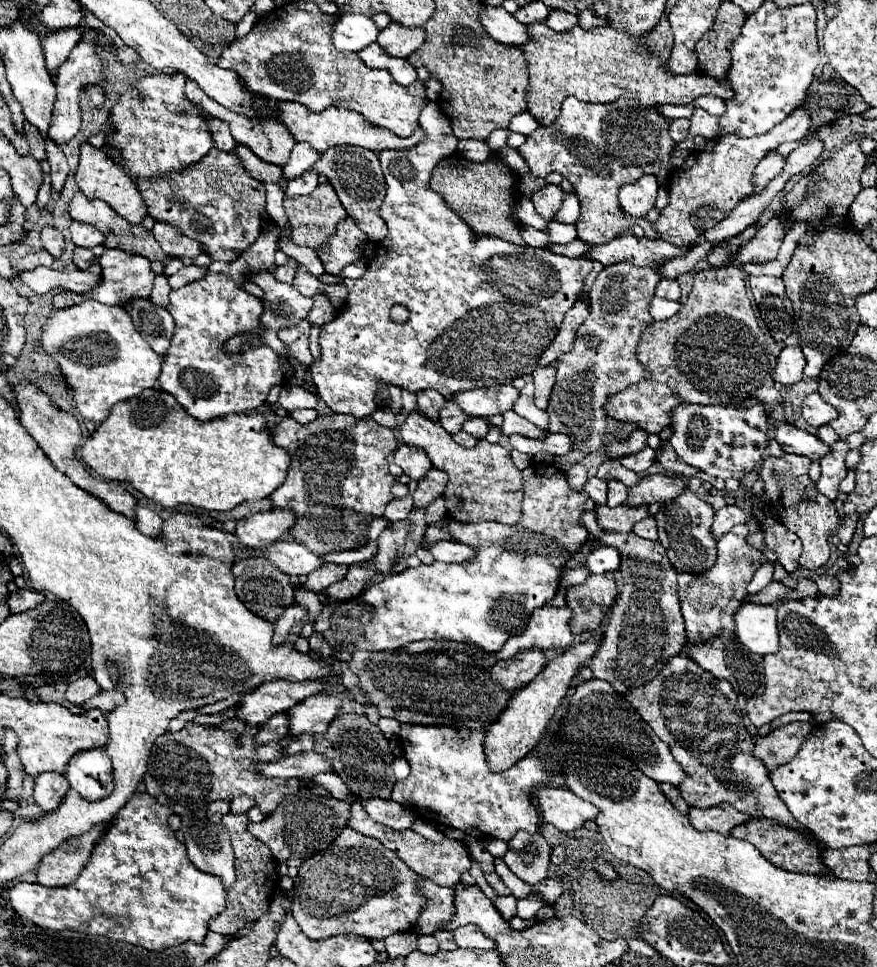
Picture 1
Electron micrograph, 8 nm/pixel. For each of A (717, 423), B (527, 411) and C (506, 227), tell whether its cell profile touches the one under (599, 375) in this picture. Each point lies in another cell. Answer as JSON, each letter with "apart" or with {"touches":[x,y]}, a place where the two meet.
{"A":"apart","B":{"touches":[548,418]},"C":"apart"}

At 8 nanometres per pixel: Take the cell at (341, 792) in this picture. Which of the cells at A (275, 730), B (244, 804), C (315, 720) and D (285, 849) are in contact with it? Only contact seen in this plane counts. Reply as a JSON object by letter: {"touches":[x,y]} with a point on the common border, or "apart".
{"A":"apart","B":"apart","C":"apart","D":{"touches":[341,799]}}

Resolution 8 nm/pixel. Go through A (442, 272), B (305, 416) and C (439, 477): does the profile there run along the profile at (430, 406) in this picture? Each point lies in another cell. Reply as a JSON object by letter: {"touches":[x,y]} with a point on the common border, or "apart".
{"A":{"touches":[435,390]},"B":"apart","C":"apart"}

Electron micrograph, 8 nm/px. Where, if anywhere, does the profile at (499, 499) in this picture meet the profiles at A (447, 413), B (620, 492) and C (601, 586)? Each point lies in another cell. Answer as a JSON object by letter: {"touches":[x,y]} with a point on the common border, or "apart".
{"A":{"touches":[444,428]},"B":"apart","C":"apart"}

